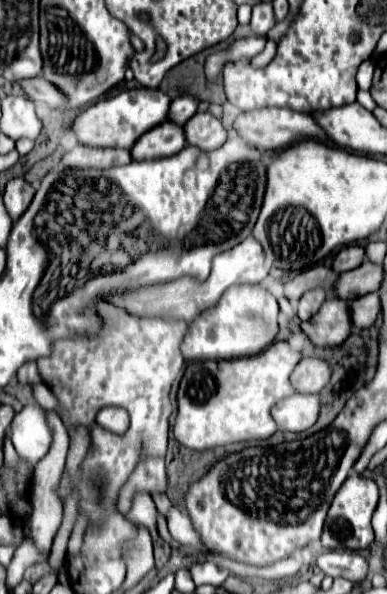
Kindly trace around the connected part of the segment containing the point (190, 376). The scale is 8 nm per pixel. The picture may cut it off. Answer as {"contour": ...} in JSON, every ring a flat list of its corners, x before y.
{"contour":[[274,342,256,356,234,360,196,360,188,362,178,388,178,416,174,422,174,438,190,450,208,450,234,442,264,440,276,432,270,408,290,396,294,390,288,382,302,354,292,350,288,342]]}

